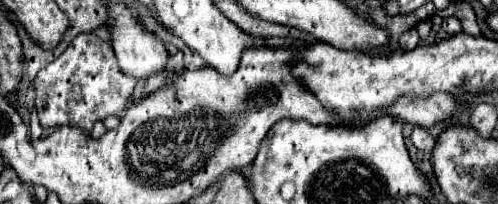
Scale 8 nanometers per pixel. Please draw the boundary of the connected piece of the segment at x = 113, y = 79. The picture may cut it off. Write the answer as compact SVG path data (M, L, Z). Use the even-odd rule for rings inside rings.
M82 33L56 61L36 75L32 87L36 91L38 119L44 129L70 125L88 135L96 121L104 121L108 115L124 115L132 99L136 79L120 71L110 43L102 41L96 33Z

